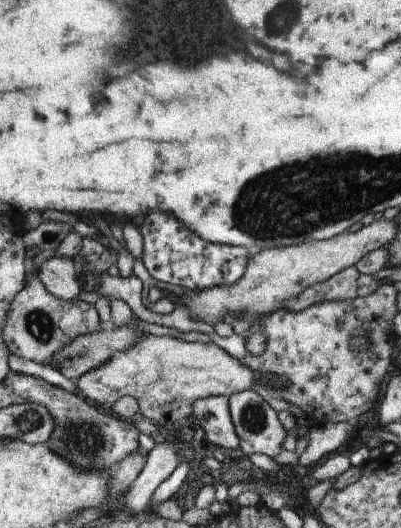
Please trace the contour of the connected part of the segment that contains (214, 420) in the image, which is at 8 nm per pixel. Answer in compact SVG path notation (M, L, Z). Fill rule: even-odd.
M209 396L205 400L197 400L193 410L211 444L217 448L241 450L241 436L237 432L237 424L233 422L229 396Z

